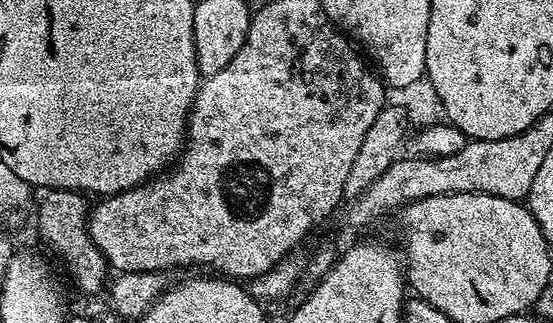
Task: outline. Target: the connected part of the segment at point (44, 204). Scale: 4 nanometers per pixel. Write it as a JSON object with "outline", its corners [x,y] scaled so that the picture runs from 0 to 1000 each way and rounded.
{"outline":[[[89,588],[87,604],[72,628],[72,656],[65,666],[65,703],[80,737],[80,752],[116,811],[130,876],[145,901],[159,913],[174,913],[181,898],[190,898],[192,867],[199,851],[195,811],[188,786],[166,755],[166,737],[159,718],[159,659],[163,628],[154,607],[141,591]]]}

